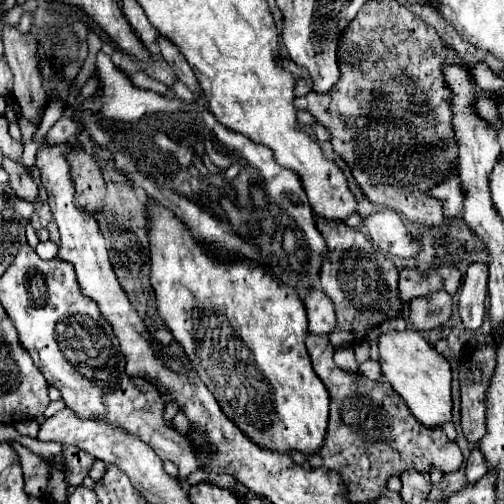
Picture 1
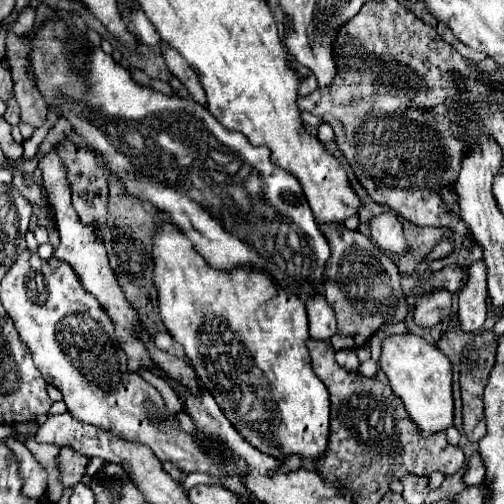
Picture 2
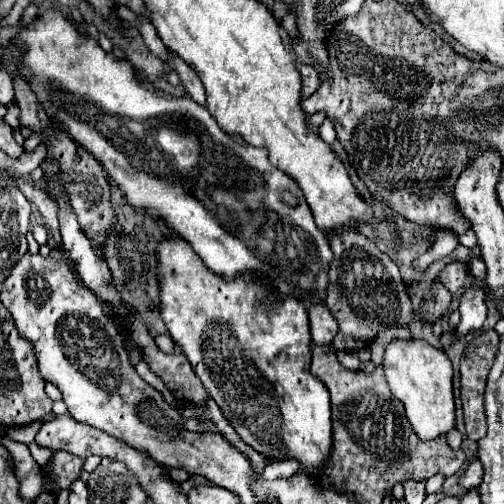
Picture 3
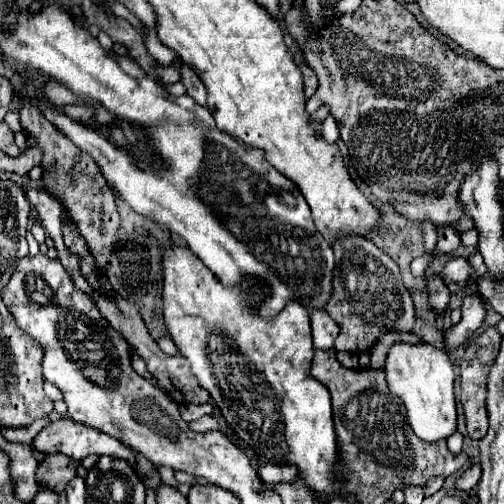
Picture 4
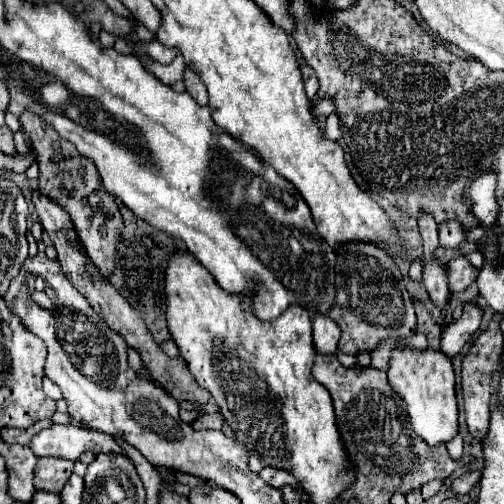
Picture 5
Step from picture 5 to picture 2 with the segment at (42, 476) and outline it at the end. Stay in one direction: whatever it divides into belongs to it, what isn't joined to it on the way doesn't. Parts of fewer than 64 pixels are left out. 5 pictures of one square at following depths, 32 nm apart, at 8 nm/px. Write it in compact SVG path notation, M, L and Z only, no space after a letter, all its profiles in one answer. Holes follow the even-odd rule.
M64 446L60 450L60 456L58 456L58 470L60 470L60 476L62 476L62 484L74 486L84 476L88 460L90 460L88 456Z

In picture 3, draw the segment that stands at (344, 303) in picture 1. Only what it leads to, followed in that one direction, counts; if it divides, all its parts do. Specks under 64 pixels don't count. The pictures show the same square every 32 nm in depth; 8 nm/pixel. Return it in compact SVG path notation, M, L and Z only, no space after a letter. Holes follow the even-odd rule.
M338 228L328 232L334 260L328 270L330 286L326 306L338 322L338 334L332 340L336 350L362 350L374 336L388 326L408 326L412 320L412 304L406 294L398 266L378 250L378 246L356 230Z

